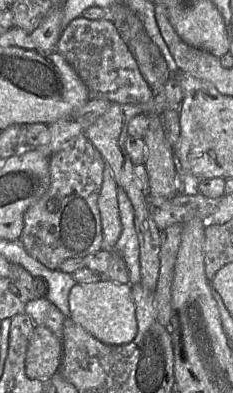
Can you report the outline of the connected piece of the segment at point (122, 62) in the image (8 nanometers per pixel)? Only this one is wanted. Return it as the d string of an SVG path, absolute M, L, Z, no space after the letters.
M81 16L72 20L62 30L56 50L84 82L90 99L133 105L146 103L153 96L134 56L108 19L88 20Z

